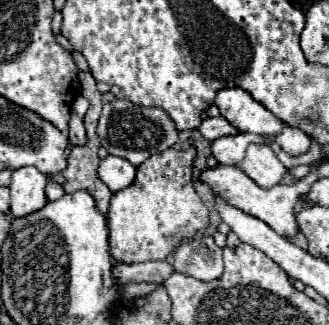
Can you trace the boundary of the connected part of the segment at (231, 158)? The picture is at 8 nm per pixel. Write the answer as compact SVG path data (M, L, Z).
M238 134L238 136L224 136L220 140L212 142L212 154L220 164L230 164L230 166L238 166L244 160L244 152L246 146L250 142L258 142L258 144L266 144L270 142L270 138L266 136L256 136L256 134Z

